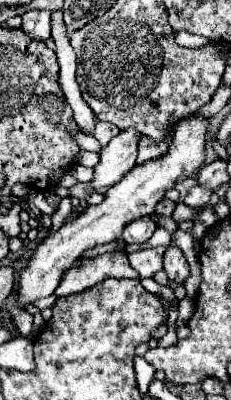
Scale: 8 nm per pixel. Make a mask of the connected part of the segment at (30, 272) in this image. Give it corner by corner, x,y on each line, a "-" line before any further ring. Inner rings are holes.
191,116
191,118
179,120
175,126
175,134
171,138
169,150
163,156
155,158
153,162
143,162
141,166
131,168
119,184
107,190
105,200
101,204
87,206
87,210
79,218
63,224
55,234
47,236
35,248
35,256
31,258
29,266
21,272
19,304
27,306
35,298
51,296
55,288
59,286
63,272
69,270
87,248
109,244
115,238
119,240
125,224
141,216
153,214
157,202
165,196
167,190
175,188
175,184
185,182
189,176
199,172
199,168
205,164
205,140
207,140
209,126
211,126
211,118
205,118
205,116

